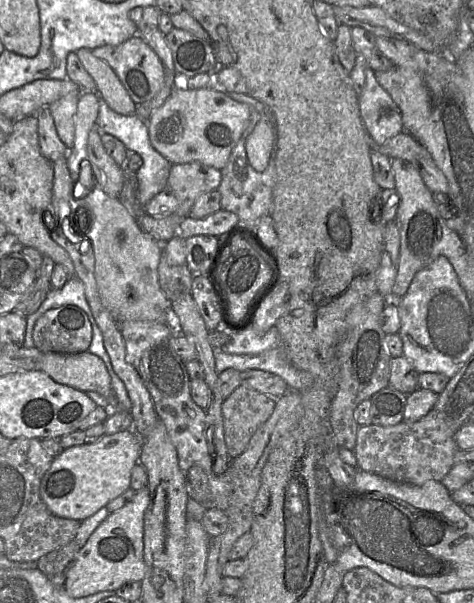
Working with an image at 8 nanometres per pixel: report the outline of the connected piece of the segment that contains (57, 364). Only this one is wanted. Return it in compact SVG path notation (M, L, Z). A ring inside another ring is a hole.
M88 351L76 354L48 352L43 354L41 370L58 384L99 393L108 401L107 408L117 410L118 400L111 377L100 357Z

